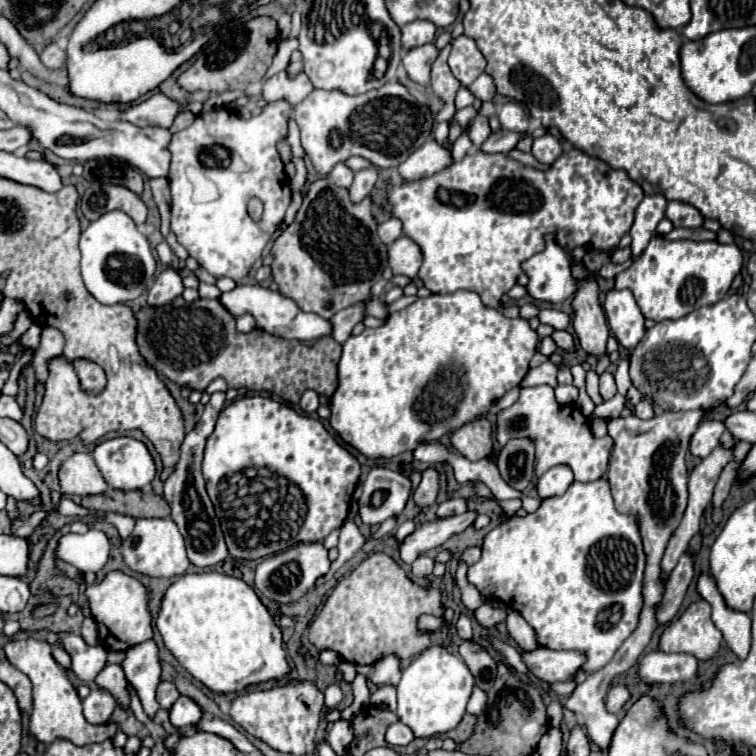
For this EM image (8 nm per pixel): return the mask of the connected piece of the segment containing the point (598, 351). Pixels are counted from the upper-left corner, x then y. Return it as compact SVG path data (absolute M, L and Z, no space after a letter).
M582 281L572 305L576 309L572 325L580 341L580 347L596 359L604 357L610 329L606 323L606 315L598 303L598 283Z

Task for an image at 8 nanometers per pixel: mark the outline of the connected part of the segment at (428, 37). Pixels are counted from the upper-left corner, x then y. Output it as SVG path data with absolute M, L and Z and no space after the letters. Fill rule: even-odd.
M418 19L402 27L402 47L418 47L424 43L432 43L436 39L436 25L428 19Z

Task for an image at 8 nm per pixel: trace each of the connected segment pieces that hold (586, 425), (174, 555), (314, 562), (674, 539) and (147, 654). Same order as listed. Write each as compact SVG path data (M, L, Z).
M550 385L522 387L520 399L504 409L502 413L502 447L508 439L530 437L536 443L536 475L544 475L554 465L568 465L574 473L574 481L590 483L606 475L612 439L606 435L596 439L590 433L590 421L582 415L578 405L560 405L554 399L554 389Z
M136 519L136 527L122 545L122 557L132 571L150 577L174 577L188 571L184 539L172 519Z
M298 543L282 553L262 559L262 563L256 567L256 589L272 601L292 603L300 599L304 593L308 593L314 587L314 581L320 575L328 573L328 569L330 569L330 559L322 543Z
M716 447L706 459L702 459L702 461L692 469L690 479L688 479L688 493L690 493L690 495L688 495L688 507L686 507L686 511L684 511L684 519L680 521L678 529L674 531L674 535L670 537L670 541L668 541L668 545L666 545L666 551L664 551L664 557L662 557L662 563L660 563L660 577L662 577L662 579L666 579L666 577L670 575L670 571L676 567L676 563L678 563L680 555L686 551L688 541L692 539L692 535L700 531L700 517L702 517L704 509L710 505L710 501L712 501L712 493L714 493L714 487L716 487L716 481L718 481L722 469L724 469L732 459L734 459L734 449Z
M146 641L140 643L138 647L130 647L130 651L126 651L124 661L120 663L126 681L134 685L144 713L148 717L154 717L154 713L158 711L158 701L156 701L156 687L160 683L160 675L162 675L162 665L160 665L160 653L158 653L158 645L154 641Z

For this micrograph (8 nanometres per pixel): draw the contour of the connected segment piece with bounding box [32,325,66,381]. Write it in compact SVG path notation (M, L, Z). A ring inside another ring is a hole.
M44 327L42 329L42 343L40 343L40 349L38 349L38 353L36 353L36 357L34 357L34 361L32 361L32 365L34 365L34 369L36 369L36 377L38 377L38 381L46 381L46 377L48 377L48 367L46 367L46 363L48 363L48 359L50 357L58 357L60 353L62 353L62 347L64 347L64 335L62 335L62 331L58 331L56 327Z

